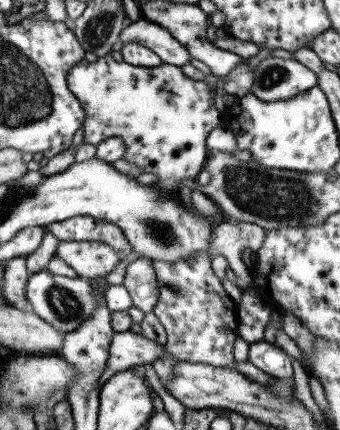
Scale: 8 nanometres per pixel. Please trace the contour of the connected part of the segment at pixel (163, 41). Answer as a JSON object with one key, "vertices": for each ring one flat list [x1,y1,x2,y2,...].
{"vertices":[[144,18,132,23,119,34,119,42,139,42,155,52,162,63,183,67,191,63,191,54,183,44,177,42,165,28]]}

